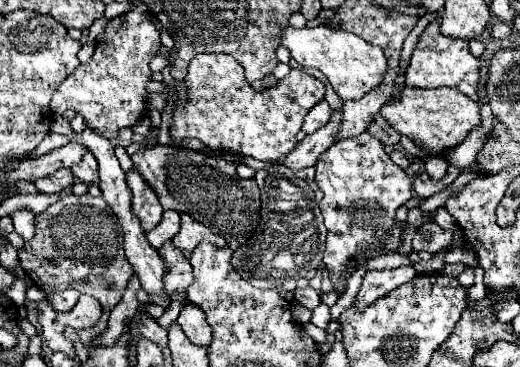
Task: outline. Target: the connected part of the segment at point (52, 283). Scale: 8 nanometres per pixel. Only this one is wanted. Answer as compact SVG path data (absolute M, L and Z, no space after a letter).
M70 193L66 199L58 199L56 205L50 205L48 211L36 215L36 235L32 241L24 243L22 251L18 251L20 265L24 267L26 275L48 296L68 287L76 287L80 293L100 299L104 309L96 327L84 331L72 329L72 335L66 335L66 339L90 343L106 329L110 309L122 299L126 285L134 275L132 265L124 255L122 241L124 233L120 231L116 215L112 215L112 209L108 203L104 203L104 197L92 197L88 193L78 197Z

